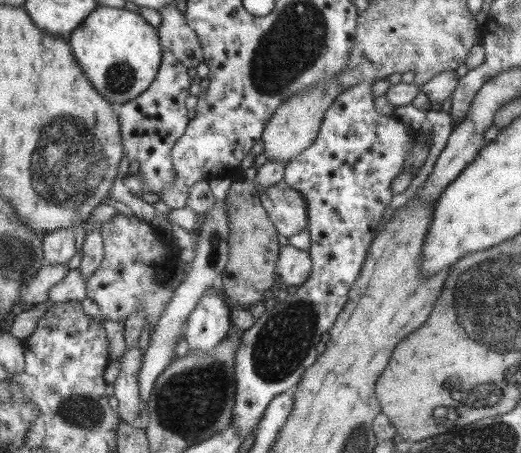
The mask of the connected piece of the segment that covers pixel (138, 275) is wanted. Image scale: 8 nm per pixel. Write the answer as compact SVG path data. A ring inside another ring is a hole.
M118 213L102 222L99 232L103 257L97 270L85 281L85 295L96 303L98 316L108 321L124 322L130 313L141 309L150 336L173 299L174 288L168 284L174 275L176 259L168 257L166 236L154 227L140 223L134 215L125 217Z

